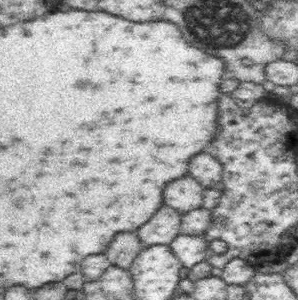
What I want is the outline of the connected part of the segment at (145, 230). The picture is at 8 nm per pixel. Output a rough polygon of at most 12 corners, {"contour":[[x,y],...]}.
{"contour":[[162,206],[136,230],[142,244],[169,245],[182,232],[181,213]]}

